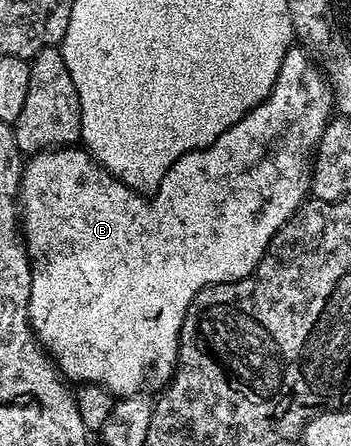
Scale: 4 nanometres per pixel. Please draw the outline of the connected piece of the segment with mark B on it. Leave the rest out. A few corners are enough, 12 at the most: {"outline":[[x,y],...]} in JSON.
{"outline":[[269,93],[149,199],[23,164],[26,310],[67,382],[169,382],[208,285],[312,189],[334,95]]}

